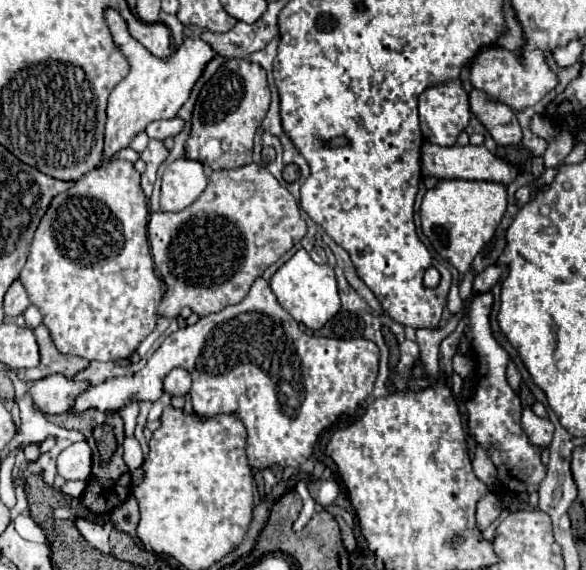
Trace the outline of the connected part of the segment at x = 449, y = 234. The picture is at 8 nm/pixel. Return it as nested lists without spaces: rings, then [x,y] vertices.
[[[442,179],[428,189],[420,205],[420,227],[436,253],[458,269],[459,284],[474,257],[492,241],[508,205],[506,185],[494,181]]]

